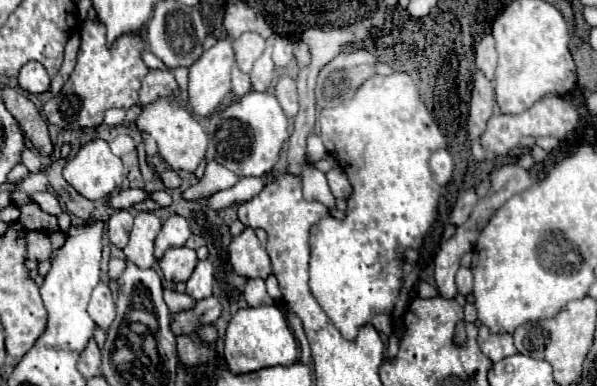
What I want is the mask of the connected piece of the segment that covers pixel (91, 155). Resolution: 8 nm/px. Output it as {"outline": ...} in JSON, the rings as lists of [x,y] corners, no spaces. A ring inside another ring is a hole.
{"outline":[[[100,138],[82,144],[78,154],[64,166],[66,182],[88,200],[100,200],[112,194],[122,184],[122,174],[122,160]]]}

